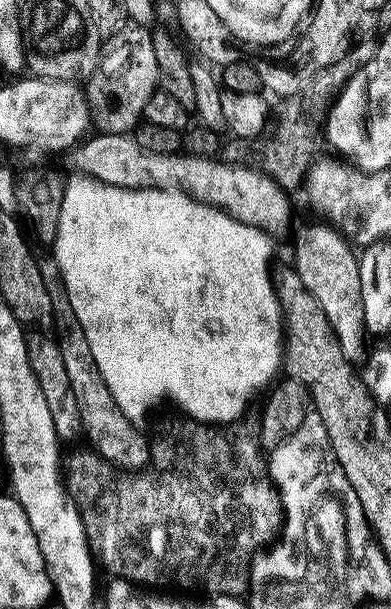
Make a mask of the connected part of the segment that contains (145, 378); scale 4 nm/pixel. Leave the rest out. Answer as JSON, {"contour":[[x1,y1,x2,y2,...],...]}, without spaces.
{"contour":[[76,173,73,179,69,178,64,185,64,196,60,202,60,220,58,221,58,229,56,230,56,242,54,244,54,258,56,264,60,267,60,273,64,277,64,288,68,294,70,305,74,309,74,313,78,317,78,321,82,325,82,329,86,329,86,341,90,341,90,349,97,350,97,363,100,363,101,370,104,371,104,376,111,383,112,391,120,399,120,405,124,406,128,412,143,409,151,400,157,399,161,393,171,392,176,399,184,402,184,407,192,414,203,416,205,418,215,419,220,425,235,422,241,418,246,403,252,394,259,387,264,386,270,379,275,380,278,375,278,370,282,365,282,316,280,314,280,303,276,299,276,289,272,282,270,274,270,266,268,267,268,258,272,255,273,240,261,228,251,224,243,223,228,214,227,210,221,209,215,205,200,203,191,195,185,195,182,191,162,191,159,187,151,185,146,187,115,187,114,184,103,183,101,179,93,178,90,175]]}

